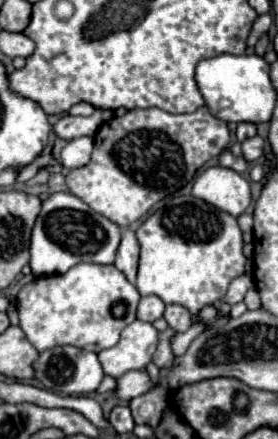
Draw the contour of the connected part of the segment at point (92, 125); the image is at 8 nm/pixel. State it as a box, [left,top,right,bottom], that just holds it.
[53,110,103,140]

